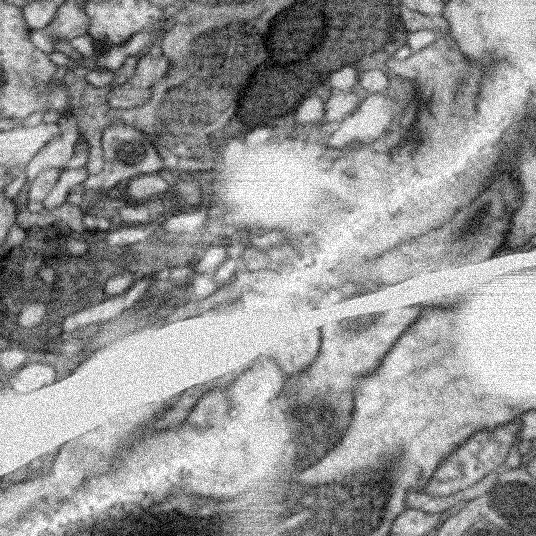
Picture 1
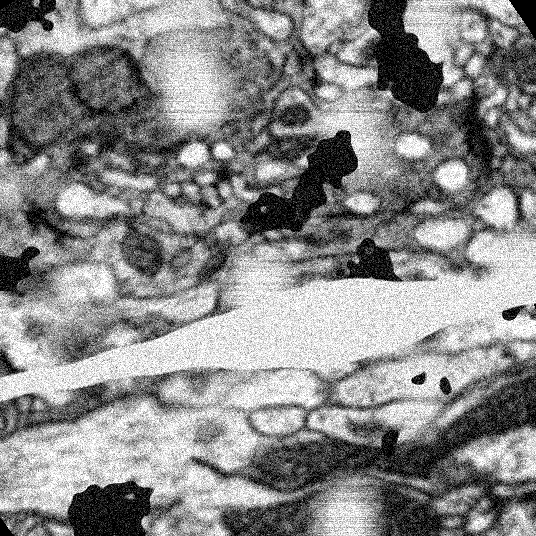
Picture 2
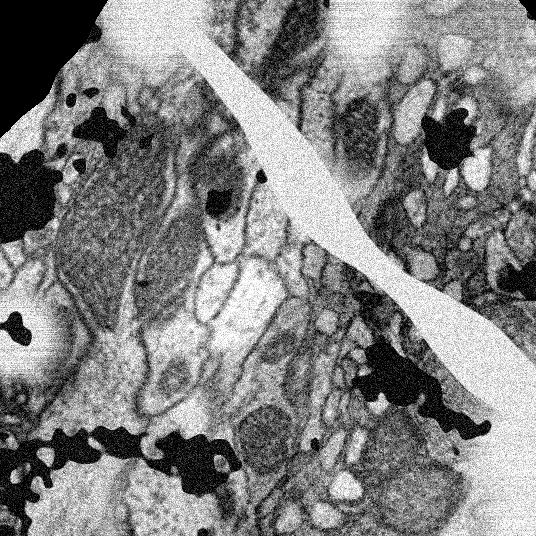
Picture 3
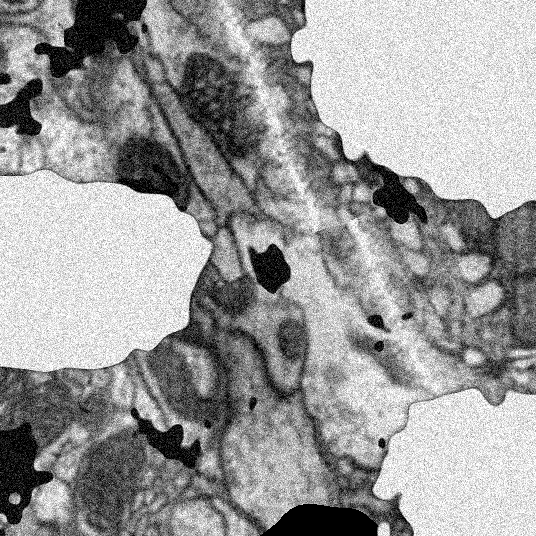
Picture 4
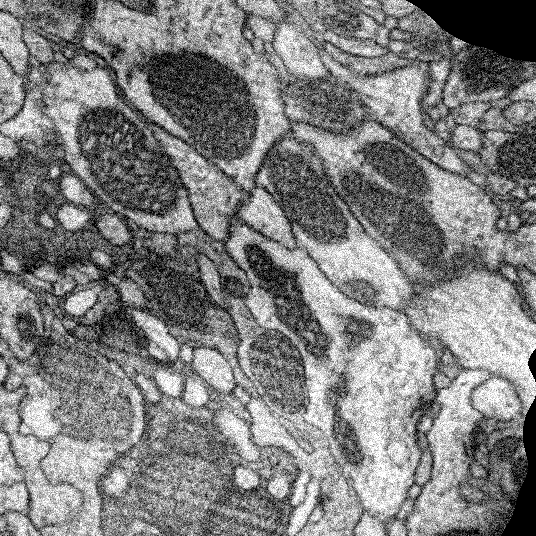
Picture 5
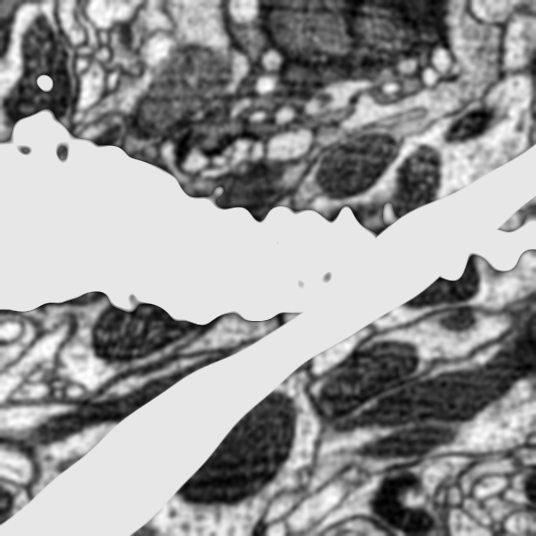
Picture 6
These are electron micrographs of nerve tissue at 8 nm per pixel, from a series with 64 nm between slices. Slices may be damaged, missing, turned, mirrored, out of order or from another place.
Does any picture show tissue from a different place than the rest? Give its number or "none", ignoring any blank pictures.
none

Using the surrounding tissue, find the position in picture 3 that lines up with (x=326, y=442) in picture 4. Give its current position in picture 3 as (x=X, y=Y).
(x=127, y=479)

